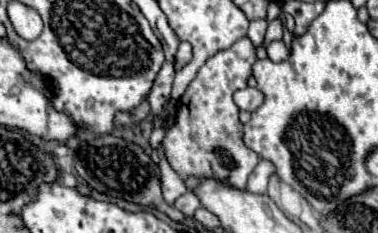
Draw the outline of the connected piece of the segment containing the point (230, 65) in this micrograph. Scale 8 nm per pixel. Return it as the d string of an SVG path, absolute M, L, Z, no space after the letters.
M243 37L233 47L207 59L181 95L177 119L163 139L167 161L181 179L189 175L213 177L225 185L245 189L247 177L259 163L259 157L243 143L243 125L239 121L239 107L233 101L233 93L247 87L255 61L255 47Z

